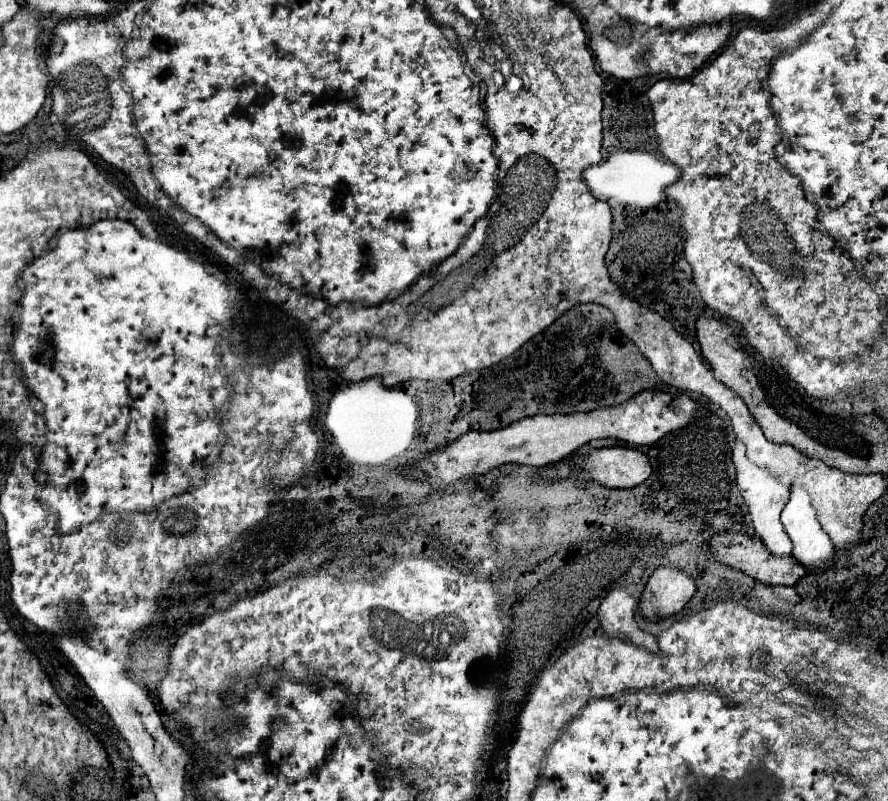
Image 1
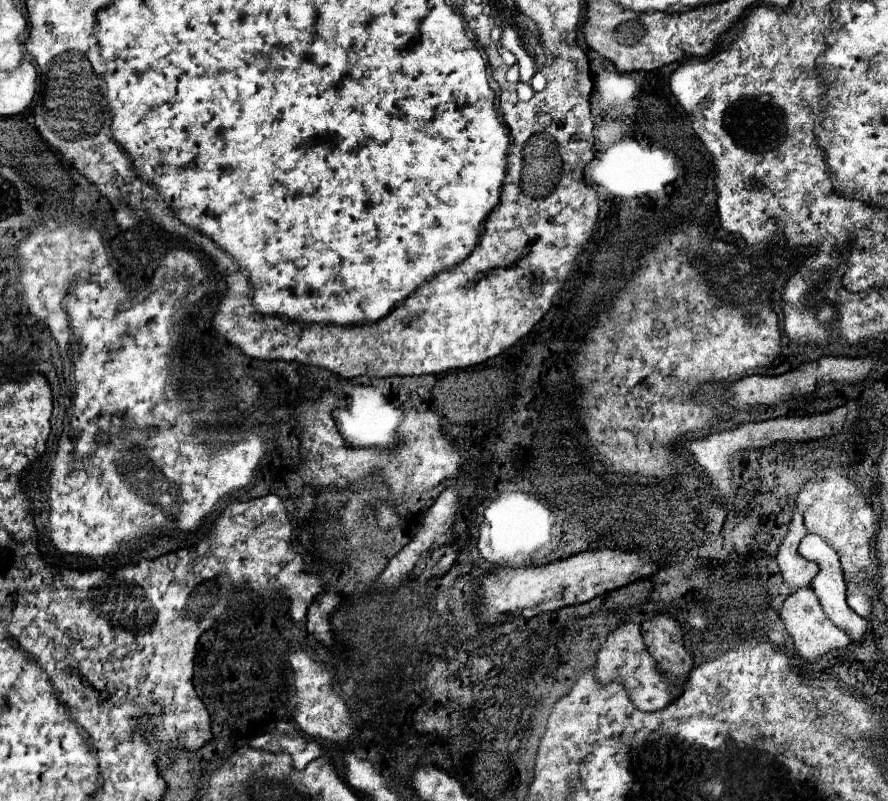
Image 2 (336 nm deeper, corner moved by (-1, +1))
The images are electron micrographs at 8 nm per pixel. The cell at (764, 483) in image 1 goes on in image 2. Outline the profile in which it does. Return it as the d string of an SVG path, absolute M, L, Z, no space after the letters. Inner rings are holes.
M793 506L791 508L791 522L789 522L789 534L785 536L783 544L777 552L777 564L781 568L783 580L789 584L789 588L795 592L795 588L807 588L811 576L815 576L815 564L803 560L797 552L799 540L807 534L803 528L803 516Z

